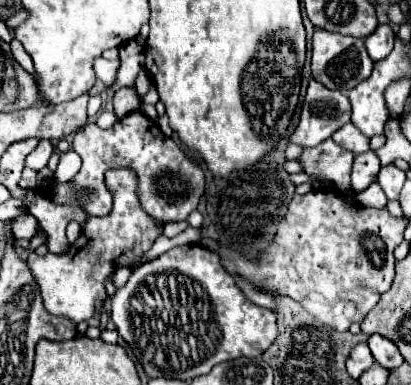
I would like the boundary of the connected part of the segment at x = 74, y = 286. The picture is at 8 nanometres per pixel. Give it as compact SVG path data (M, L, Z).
M131 167L109 169L105 173L107 189L113 195L113 209L105 217L89 217L81 227L81 237L65 253L37 255L29 253L27 265L39 285L43 305L51 315L61 315L73 323L89 321L95 315L95 305L105 301L105 281L121 267L133 269L143 261L149 247L163 229L149 219L137 195L139 179Z

